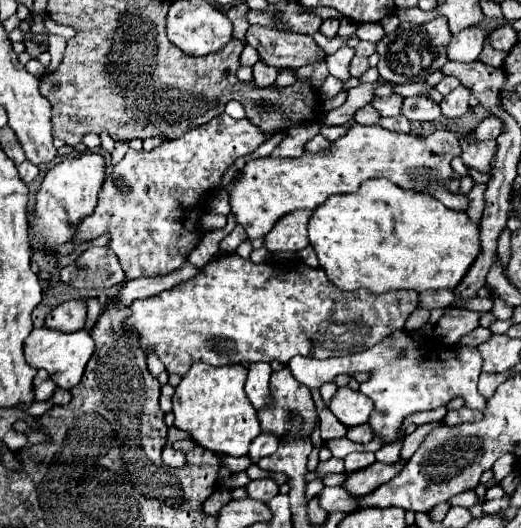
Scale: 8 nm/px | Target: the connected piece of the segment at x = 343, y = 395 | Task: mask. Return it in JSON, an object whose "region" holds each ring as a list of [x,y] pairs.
{"region":[[[341,386],[331,398],[329,410],[339,418],[341,424],[351,428],[351,426],[365,424],[369,420],[373,402],[365,394],[355,392],[349,386]]]}

